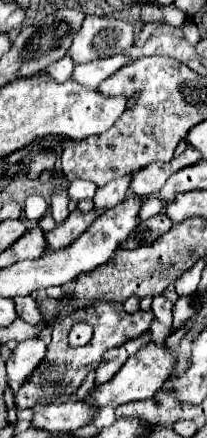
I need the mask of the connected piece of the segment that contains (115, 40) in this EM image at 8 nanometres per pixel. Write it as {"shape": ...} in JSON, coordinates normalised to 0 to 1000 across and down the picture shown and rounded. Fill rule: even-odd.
{"shape":[[[415,37],[386,73],[357,82],[329,128],[357,146],[444,142],[589,123],[647,105],[647,64],[628,50],[512,37]]]}

